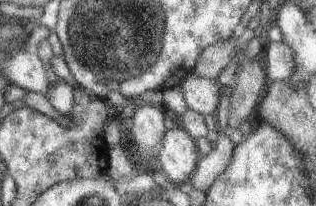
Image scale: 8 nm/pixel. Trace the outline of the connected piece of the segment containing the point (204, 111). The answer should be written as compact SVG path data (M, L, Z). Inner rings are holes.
M198 77L180 83L184 103L189 110L205 117L215 116L220 103L220 85L216 80Z

